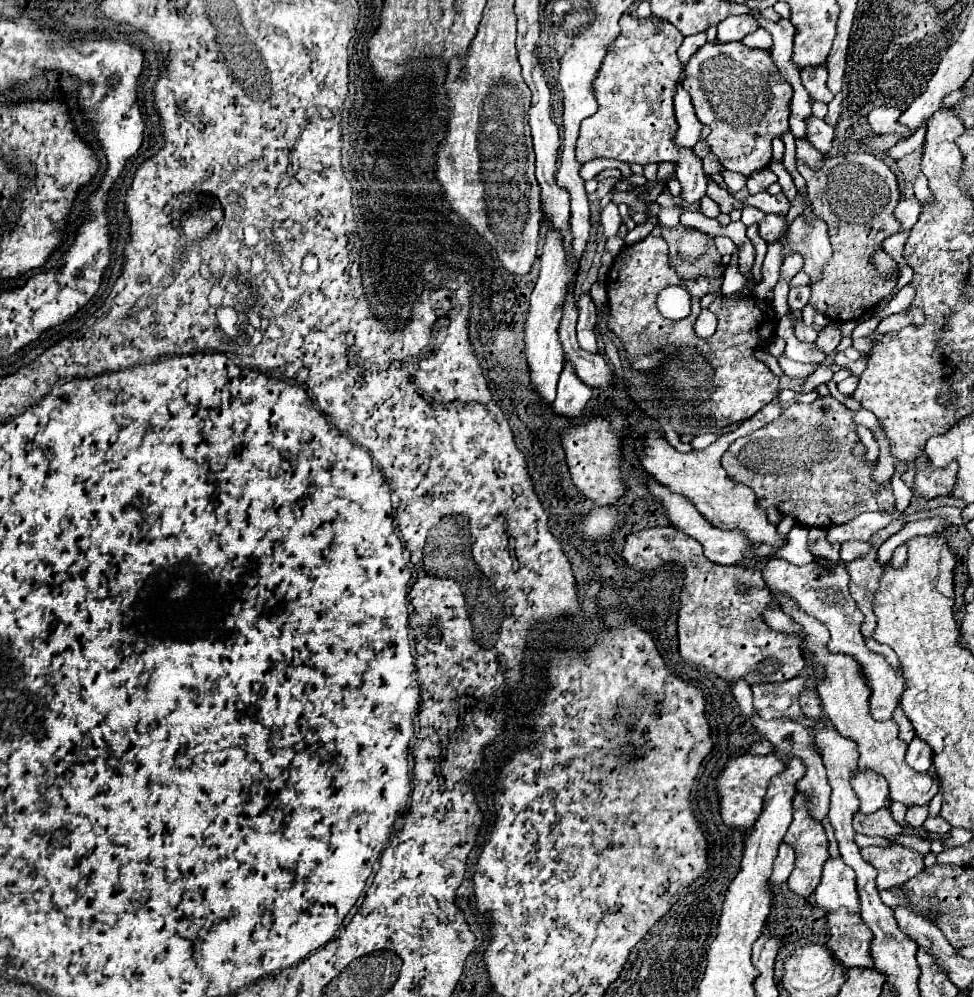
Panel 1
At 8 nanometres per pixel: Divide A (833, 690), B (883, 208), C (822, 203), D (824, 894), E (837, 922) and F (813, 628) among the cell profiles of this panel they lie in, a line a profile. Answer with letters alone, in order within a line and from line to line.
A F
B C
D
E

